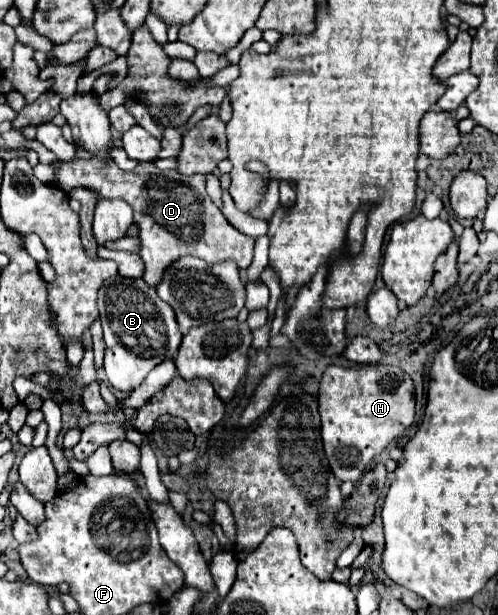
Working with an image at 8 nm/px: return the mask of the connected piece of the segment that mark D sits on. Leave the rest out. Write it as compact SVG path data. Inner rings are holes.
M76 145L76 161L60 163L56 185L66 193L76 187L92 187L104 197L120 197L132 205L134 225L142 243L140 257L146 267L142 279L152 287L158 285L166 267L182 255L196 255L208 263L232 259L240 269L252 263L254 239L234 229L210 201L204 175L184 177L178 171L162 171L152 163L140 163L134 171L122 171L114 159L100 161L100 157L90 157L90 153Z

